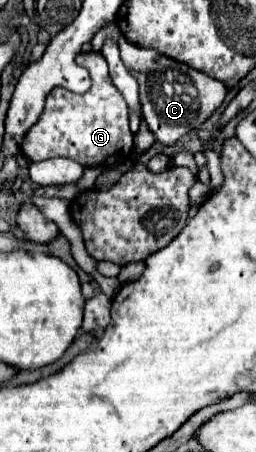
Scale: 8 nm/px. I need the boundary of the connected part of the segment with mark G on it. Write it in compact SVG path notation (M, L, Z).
M80 53L78 65L86 67L92 77L92 87L76 95L56 87L48 99L40 121L22 141L22 151L30 161L46 161L52 157L68 157L84 167L110 167L128 159L134 151L134 135L128 127L128 105L108 75L108 63L102 53Z

